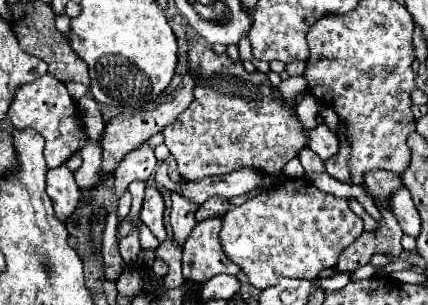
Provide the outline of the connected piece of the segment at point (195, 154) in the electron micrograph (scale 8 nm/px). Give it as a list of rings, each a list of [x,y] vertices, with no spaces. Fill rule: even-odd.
[[[188,40],[190,68],[196,76],[194,100],[174,124],[164,128],[164,144],[178,162],[186,180],[220,176],[244,166],[264,168],[272,176],[282,176],[288,160],[308,146],[304,126],[280,90],[260,70],[246,72],[242,64],[232,62],[226,54],[218,56],[198,40]]]

